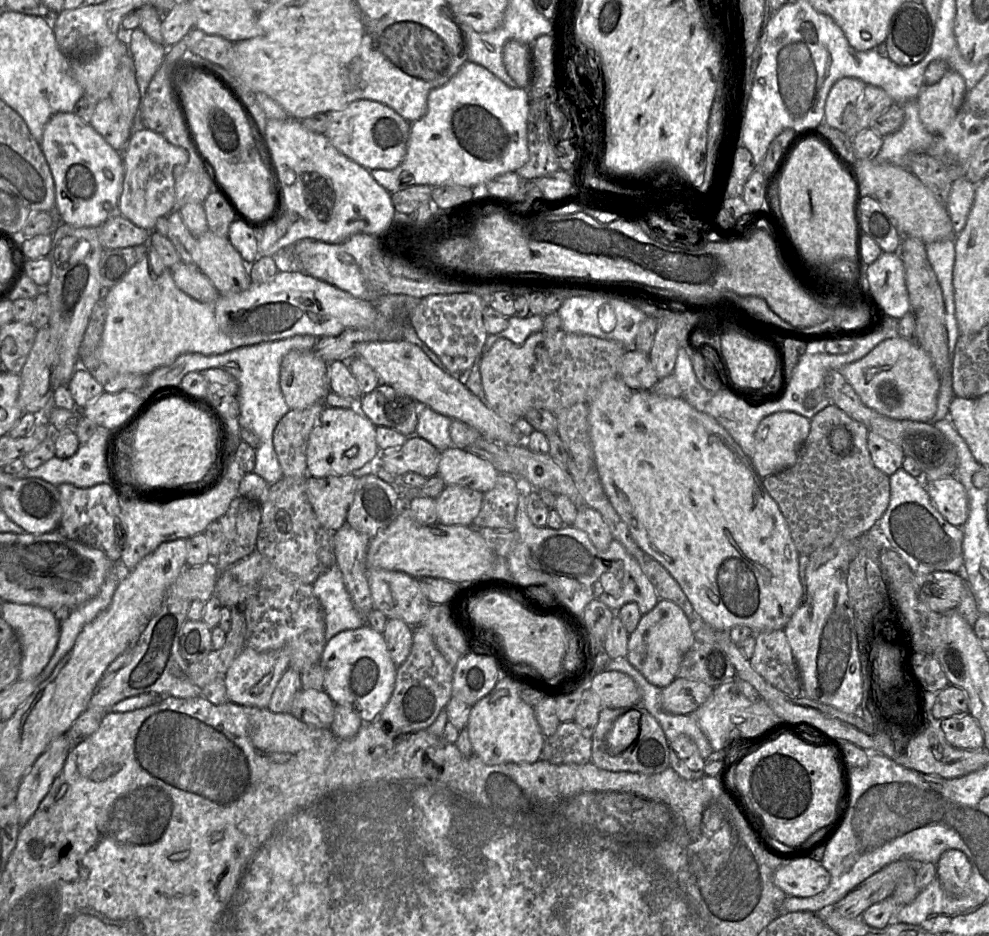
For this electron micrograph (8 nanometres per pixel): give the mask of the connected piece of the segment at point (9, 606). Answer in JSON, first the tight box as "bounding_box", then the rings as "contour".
{"bounding_box":[1,602,60,680],"contour":[[[5,602],[1,617],[15,631],[21,647],[22,661],[18,680],[27,680],[39,677],[54,654],[60,636],[60,626],[54,612],[35,605]]]}

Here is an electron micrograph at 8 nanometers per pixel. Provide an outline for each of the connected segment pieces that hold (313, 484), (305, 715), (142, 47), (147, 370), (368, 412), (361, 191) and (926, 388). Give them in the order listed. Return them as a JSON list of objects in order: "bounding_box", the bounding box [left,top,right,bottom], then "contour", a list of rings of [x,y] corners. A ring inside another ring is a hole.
[{"bounding_box":[306,474,359,532],"contour":[[[359,474],[316,478],[306,475],[308,500],[316,518],[328,531],[335,532],[346,524]]]},{"bounding_box":[289,689,335,729],"contour":[[[301,689],[295,696],[289,713],[310,726],[330,729],[334,708],[335,703],[323,689]]]},{"bounding_box":[126,27,170,98],"contour":[[[139,27],[131,31],[126,40],[134,60],[137,83],[143,98],[151,79],[164,62],[166,50],[170,46],[156,44]]]},{"bounding_box":[99,244,376,375],"contour":[[[149,244],[146,255],[131,267],[122,281],[109,290],[105,290],[104,300],[106,303],[106,319],[102,339],[99,344],[99,360],[108,368],[119,372],[146,375],[149,375],[159,367],[170,365],[178,356],[186,353],[200,353],[204,355],[223,354],[243,346],[287,339],[297,335],[312,335],[318,339],[330,336],[338,336],[347,329],[368,326],[376,318],[376,309],[371,302],[356,298],[351,294],[302,271],[279,271],[274,279],[270,282],[251,284],[248,289],[237,294],[220,294],[220,297],[214,303],[199,302],[187,295],[185,292],[181,291],[176,286],[170,268],[165,266],[157,251],[153,247],[149,246]]]},{"bounding_box":[356,383,419,437],"contour":[[[380,383],[356,402],[356,408],[376,427],[383,426],[410,437],[416,433],[419,404],[411,397]]]},{"bounding_box":[256,119,396,257],"contour":[[[269,119],[263,132],[275,162],[283,194],[284,211],[273,224],[256,233],[258,257],[275,256],[278,252],[302,239],[340,243],[358,233],[375,237],[391,237],[396,220],[391,193],[379,185],[370,170],[353,162],[339,152],[324,134],[306,129],[301,120]]]},{"bounding_box":[840,337,940,422],"contour":[[[902,337],[883,340],[862,359],[843,366],[840,371],[861,401],[880,414],[899,420],[930,422],[937,410],[940,377],[916,341]]]}]

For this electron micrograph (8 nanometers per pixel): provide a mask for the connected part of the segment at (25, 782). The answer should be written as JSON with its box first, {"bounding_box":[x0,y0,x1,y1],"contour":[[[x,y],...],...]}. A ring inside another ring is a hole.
{"bounding_box":[15,734,70,827],"contour":[[[66,734],[55,738],[21,781],[15,801],[20,827],[35,814],[55,778],[63,769],[70,750]]]}

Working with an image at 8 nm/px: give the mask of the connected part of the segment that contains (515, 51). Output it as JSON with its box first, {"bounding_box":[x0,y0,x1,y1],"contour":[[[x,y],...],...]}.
{"bounding_box":[503,40,535,94],"contour":[[[509,40],[503,47],[503,63],[509,76],[519,88],[527,89],[529,94],[529,76],[535,68],[534,54],[518,40]]]}

